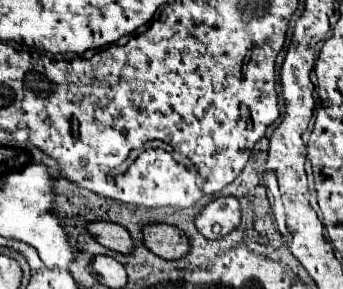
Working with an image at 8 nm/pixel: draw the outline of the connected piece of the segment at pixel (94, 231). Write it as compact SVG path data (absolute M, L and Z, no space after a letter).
M93 221L85 225L89 235L101 243L107 249L119 251L119 253L129 253L133 249L133 241L129 239L129 233L125 227L109 221Z

